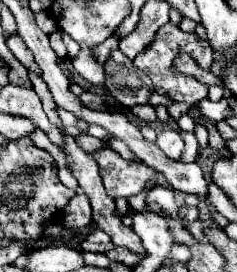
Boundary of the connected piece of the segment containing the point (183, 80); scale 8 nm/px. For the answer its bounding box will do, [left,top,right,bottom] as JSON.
[133,23,213,105]

